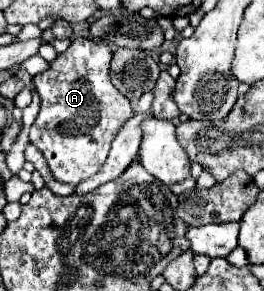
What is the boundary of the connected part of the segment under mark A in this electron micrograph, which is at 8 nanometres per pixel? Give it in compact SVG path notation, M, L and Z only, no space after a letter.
M83 37L73 39L69 49L65 53L59 53L45 73L33 77L35 91L41 97L41 109L37 119L31 125L29 139L43 153L53 177L59 183L79 185L81 181L93 177L107 159L111 137L117 133L119 125L123 125L123 121L127 121L127 117L133 115L129 99L123 93L119 93L109 79L111 57L113 57L111 49L101 41L91 41Z

